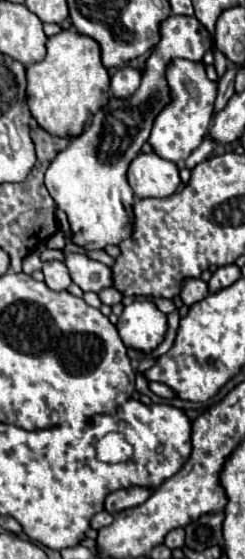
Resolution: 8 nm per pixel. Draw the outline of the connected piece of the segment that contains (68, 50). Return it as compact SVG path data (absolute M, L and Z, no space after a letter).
M75 29L49 37L45 59L27 67L27 101L37 125L51 135L79 135L89 115L109 101L109 73L101 63L99 43Z

